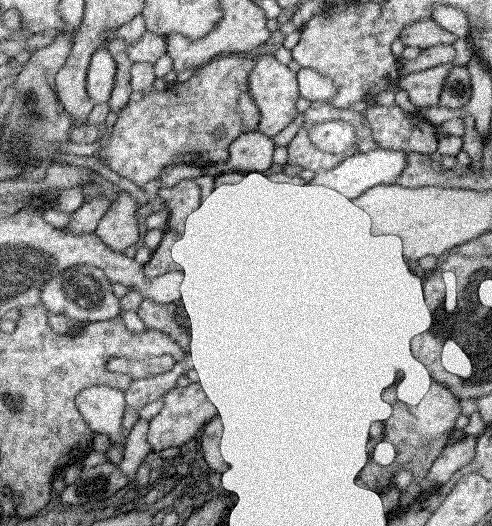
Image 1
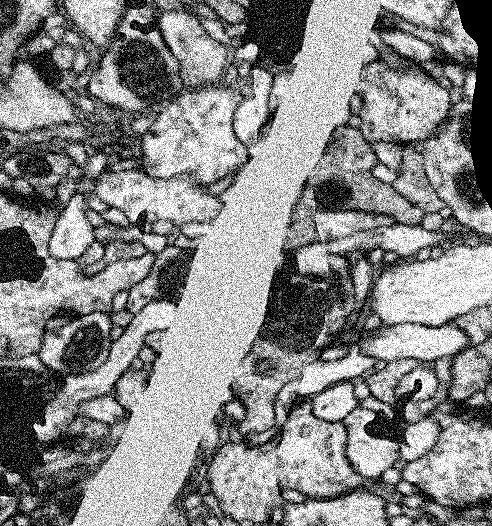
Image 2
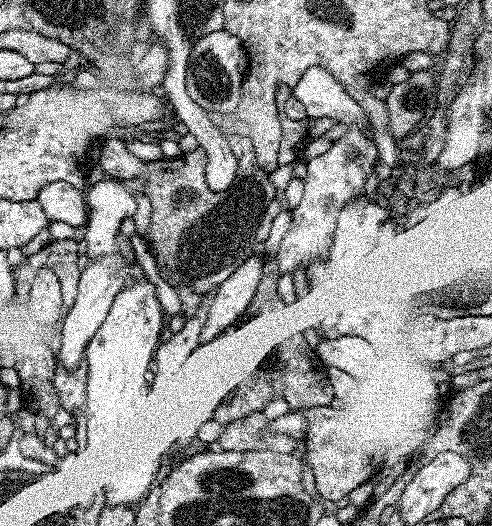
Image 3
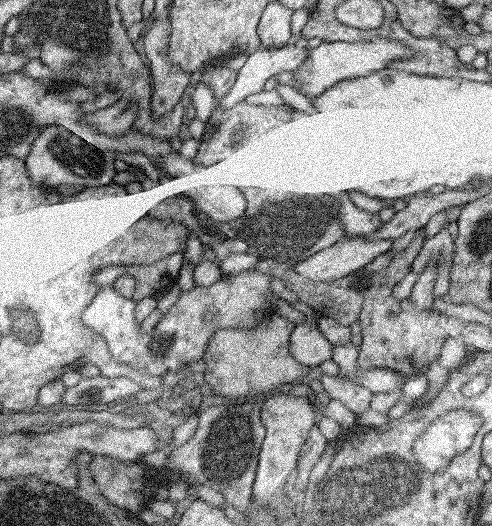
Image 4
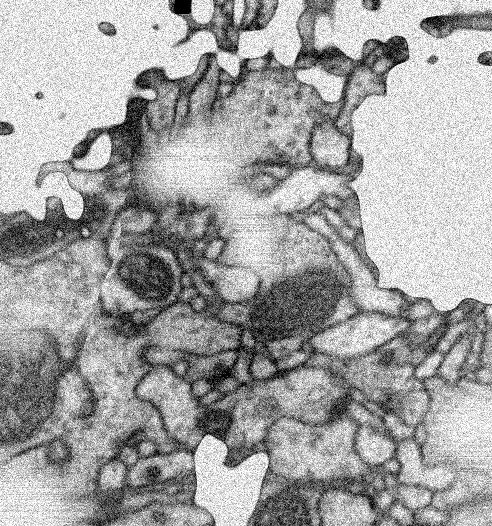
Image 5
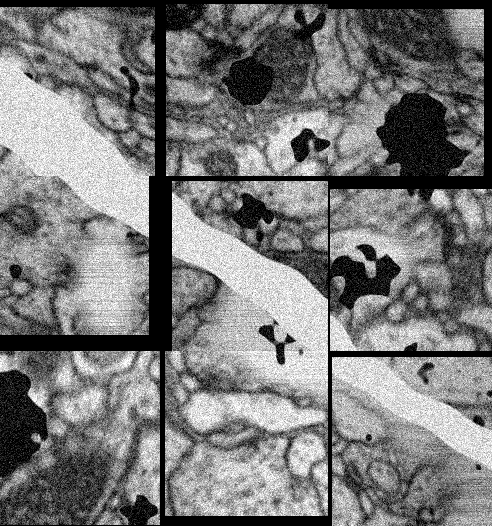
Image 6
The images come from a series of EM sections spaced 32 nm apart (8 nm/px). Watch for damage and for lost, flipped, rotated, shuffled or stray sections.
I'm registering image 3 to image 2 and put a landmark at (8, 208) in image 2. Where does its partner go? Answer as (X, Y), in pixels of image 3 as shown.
(382, 50)

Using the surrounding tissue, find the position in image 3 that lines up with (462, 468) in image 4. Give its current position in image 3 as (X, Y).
(458, 502)

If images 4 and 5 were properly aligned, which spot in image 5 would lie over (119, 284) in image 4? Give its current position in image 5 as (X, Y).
(175, 366)

